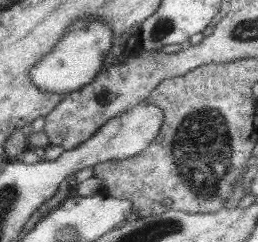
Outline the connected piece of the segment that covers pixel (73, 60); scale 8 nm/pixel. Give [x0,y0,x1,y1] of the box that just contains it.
[31,17,113,95]

